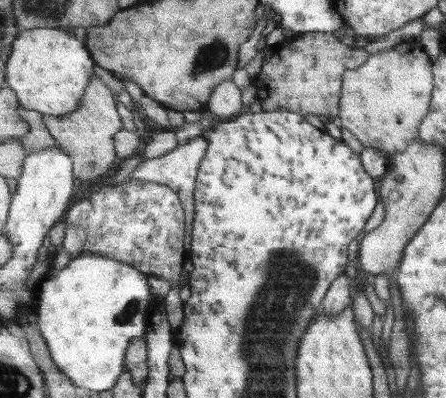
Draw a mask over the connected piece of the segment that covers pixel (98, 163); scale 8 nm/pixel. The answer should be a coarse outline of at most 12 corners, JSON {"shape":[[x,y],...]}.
{"shape":[[98,74],[74,113],[43,120],[81,181],[106,175],[124,130]]}

